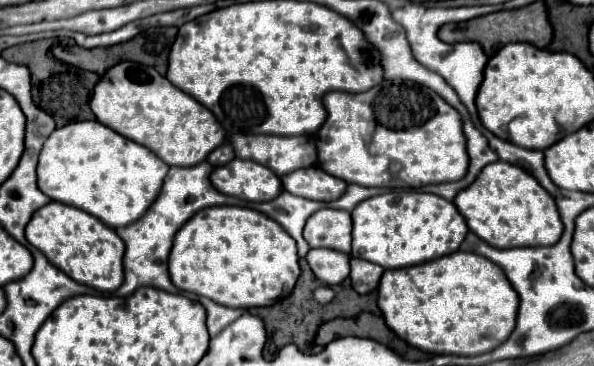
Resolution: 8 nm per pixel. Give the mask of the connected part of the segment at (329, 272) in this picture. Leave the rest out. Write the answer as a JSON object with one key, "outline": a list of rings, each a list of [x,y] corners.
{"outline":[[[311,248],[305,256],[307,264],[311,266],[313,274],[325,284],[325,282],[333,282],[327,286],[335,286],[341,284],[347,276],[349,276],[349,256],[337,250],[329,250],[329,248]]]}

